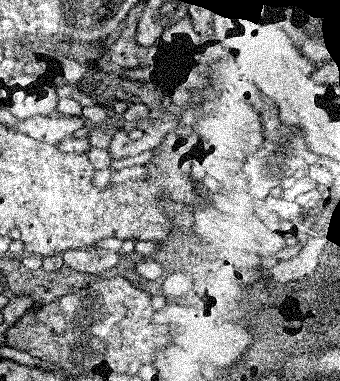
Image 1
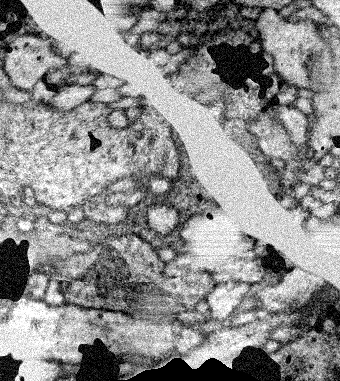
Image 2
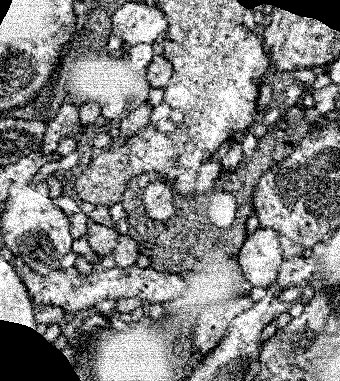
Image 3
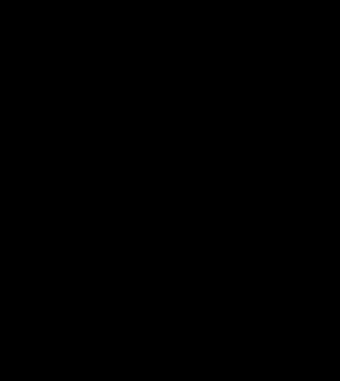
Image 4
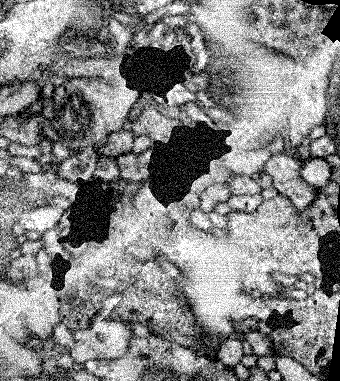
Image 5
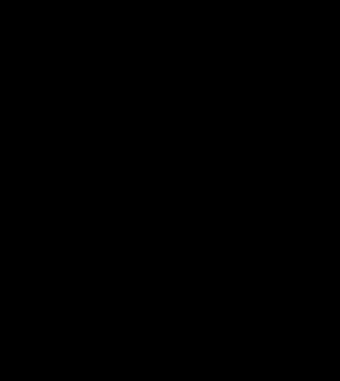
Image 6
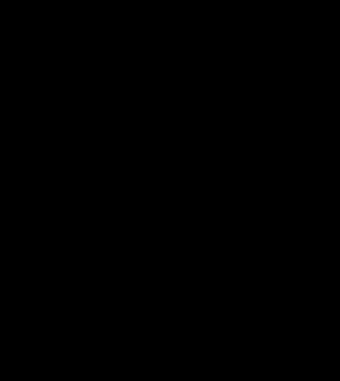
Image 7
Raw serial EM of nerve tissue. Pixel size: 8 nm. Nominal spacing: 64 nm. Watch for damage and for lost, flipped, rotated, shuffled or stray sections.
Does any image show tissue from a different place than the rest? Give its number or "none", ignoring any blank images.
none

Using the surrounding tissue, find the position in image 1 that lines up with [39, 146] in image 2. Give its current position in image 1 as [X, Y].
[32, 183]

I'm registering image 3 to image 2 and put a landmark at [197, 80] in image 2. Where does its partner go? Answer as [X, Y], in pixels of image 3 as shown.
[131, 172]

